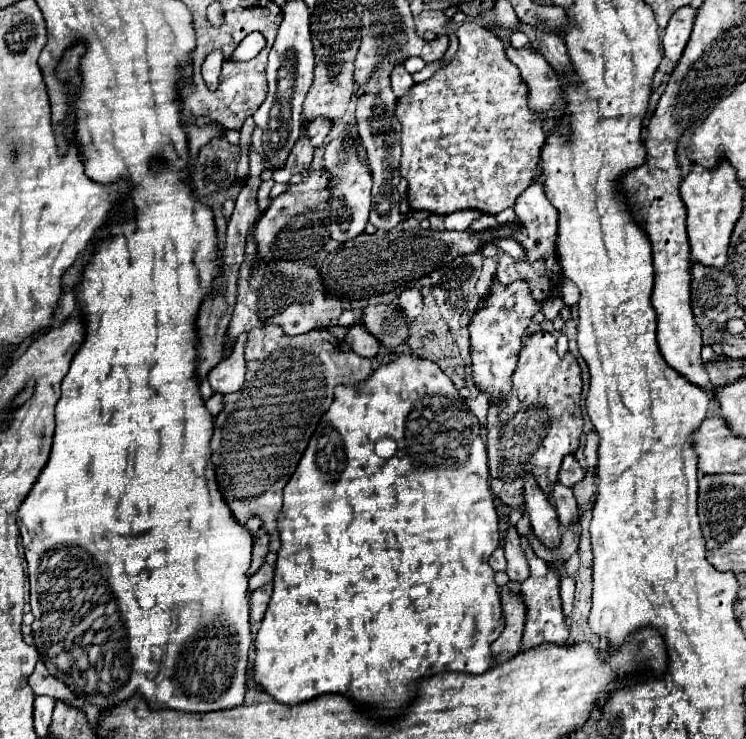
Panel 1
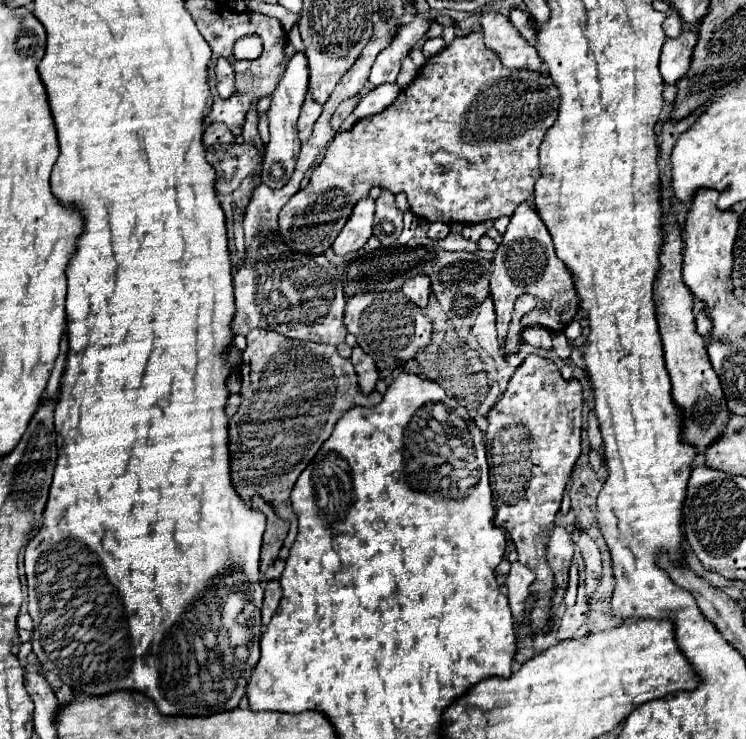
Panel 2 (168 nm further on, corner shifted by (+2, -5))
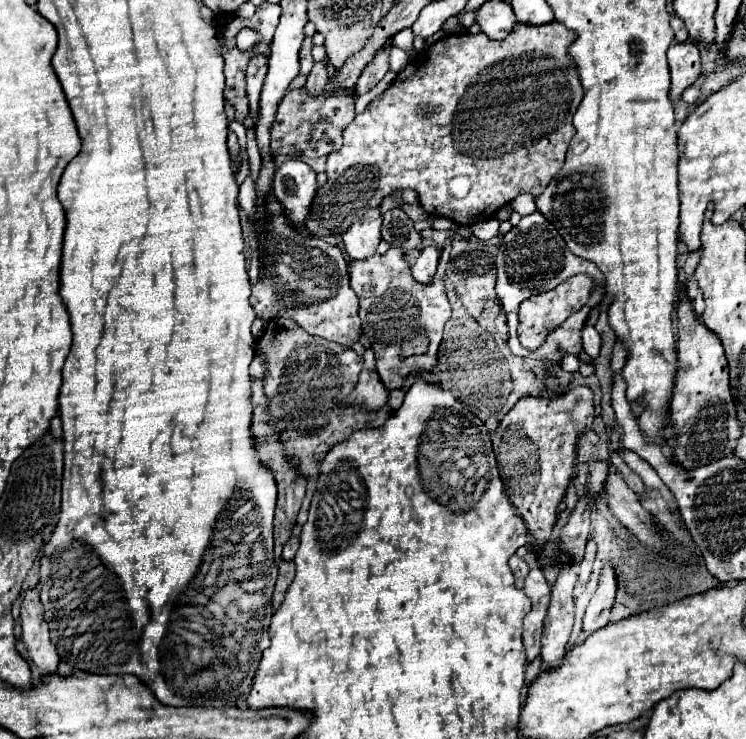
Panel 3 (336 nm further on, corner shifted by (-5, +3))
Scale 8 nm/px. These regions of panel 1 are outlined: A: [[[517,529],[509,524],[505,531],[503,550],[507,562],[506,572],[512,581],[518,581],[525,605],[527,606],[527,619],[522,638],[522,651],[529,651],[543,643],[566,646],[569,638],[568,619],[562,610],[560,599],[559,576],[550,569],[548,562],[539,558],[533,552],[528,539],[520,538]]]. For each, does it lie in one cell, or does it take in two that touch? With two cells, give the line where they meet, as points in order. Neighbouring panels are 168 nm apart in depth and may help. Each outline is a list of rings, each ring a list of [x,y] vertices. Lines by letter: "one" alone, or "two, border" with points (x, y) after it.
A: two, border (520, 538), (519, 544), (526, 559), (528, 569), (527, 576), (520, 583)

